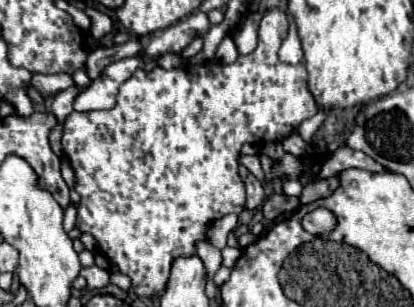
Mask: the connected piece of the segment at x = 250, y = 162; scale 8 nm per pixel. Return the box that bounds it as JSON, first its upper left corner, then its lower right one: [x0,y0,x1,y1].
[240,156,264,182]

